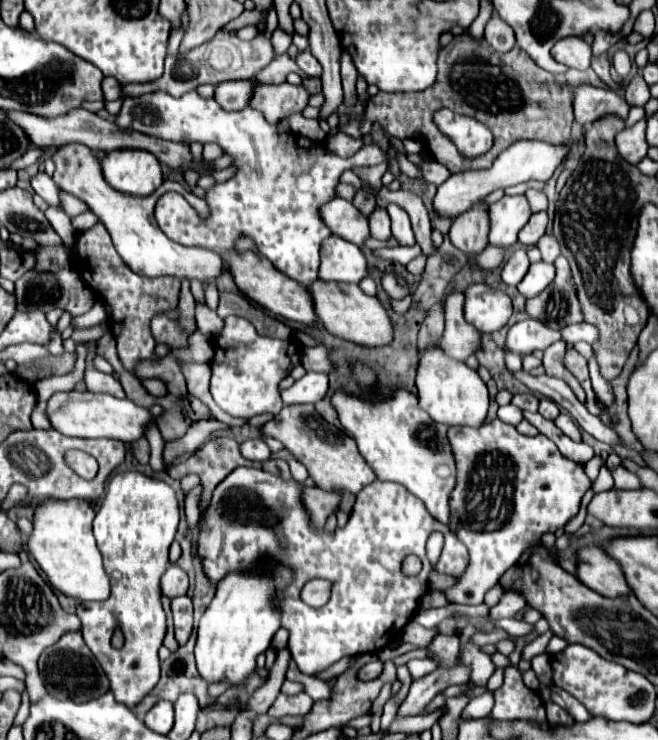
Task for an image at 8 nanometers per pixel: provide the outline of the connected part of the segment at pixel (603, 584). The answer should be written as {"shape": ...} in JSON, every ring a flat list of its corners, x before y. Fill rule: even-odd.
{"shape":[[597,546,577,550,577,578,597,594,609,598,627,596,631,592,621,566]]}

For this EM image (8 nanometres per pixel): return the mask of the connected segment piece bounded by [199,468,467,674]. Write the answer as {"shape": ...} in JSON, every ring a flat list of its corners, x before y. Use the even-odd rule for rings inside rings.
{"shape":[[235,468,213,492,211,504,207,508,207,520,199,522,199,558,203,560,205,574,219,582,229,572,247,572,253,564,269,556,279,564,289,566,295,570,295,582,285,588,279,606,283,610,283,628,289,630,289,650,293,654,295,664,303,674,319,674,321,670,329,668,337,660,345,656,359,656,363,652,379,652,381,648,389,646,403,630,403,626,415,616,419,608,419,600,427,592,427,578,431,572,431,564,425,554,427,538,437,530,445,536,443,552,439,562,435,564,437,572,459,576,467,566,467,548,459,542,459,538,445,526,435,520,425,504,415,498,407,488,395,482,381,482,375,480,363,492,357,494,355,510,349,516,345,528,337,528,335,536,321,532,319,536,313,532,309,524,309,516,301,504,301,486,293,482,285,482,279,476,273,476,259,468],[407,554,415,554,423,562,423,570,417,576,405,576,401,572,401,562],[313,578,325,578,333,582,331,598,321,608,311,608,301,600,301,588,305,582]]}

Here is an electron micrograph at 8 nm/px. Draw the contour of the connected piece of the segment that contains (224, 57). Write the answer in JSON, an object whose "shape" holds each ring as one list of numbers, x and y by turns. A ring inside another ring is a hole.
{"shape":[[219,30,207,44,201,44,199,48,193,48,191,52,187,52,187,56,183,56,181,52,177,54,169,54,165,58,165,72,161,78,157,78,155,82,147,82,147,84,135,84,133,96,141,96,141,94,149,94,155,90,163,90,169,92,171,96,181,96,183,92,195,90,201,84,221,84,227,80,253,80,257,76,259,70,263,70,269,62,273,60,273,46,267,38,253,38,251,42,241,40,229,32]]}

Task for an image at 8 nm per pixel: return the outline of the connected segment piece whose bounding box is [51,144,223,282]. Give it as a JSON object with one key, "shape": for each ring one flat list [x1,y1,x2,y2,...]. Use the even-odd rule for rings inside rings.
{"shape":[[65,144,65,146,57,148,57,152,51,156,51,160,55,162,55,174,53,174,55,184,59,184,59,188,63,188,65,192,83,200,89,206,89,210,95,216,99,216,99,220,109,230,119,256,125,260,125,264,133,272,151,276,151,278,155,278,155,276,177,276,177,278,189,278,189,280,197,278,201,282,215,280,223,272,221,256,215,256,215,252,207,252,207,248,187,248,187,246,181,246,181,244,169,240,155,222,155,216,153,216,155,202,161,194,165,194,169,190,175,190,181,196,185,196,185,200,203,218,207,218,207,202,197,198,193,192,185,190,179,182,165,180,157,188,157,192,153,192,151,196,123,196,123,192,115,192,115,188,111,188,103,180,101,162,87,146]]}

